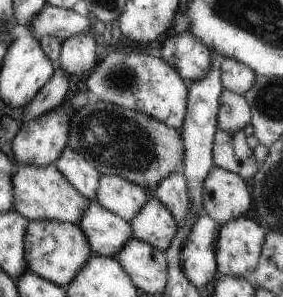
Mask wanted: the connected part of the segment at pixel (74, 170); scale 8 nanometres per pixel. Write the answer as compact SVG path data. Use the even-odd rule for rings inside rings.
M67 146L54 166L63 177L77 190L81 196L94 201L97 199L100 173L90 164L82 152L77 152Z

